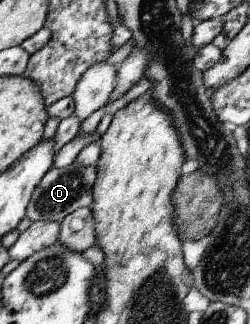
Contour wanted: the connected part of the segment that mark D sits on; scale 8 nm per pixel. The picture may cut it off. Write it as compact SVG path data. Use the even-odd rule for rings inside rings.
M74 161L63 168L50 168L32 192L27 207L27 217L32 222L50 220L61 222L67 215L83 207L91 207L94 202L94 185L97 179L96 165L84 167Z

